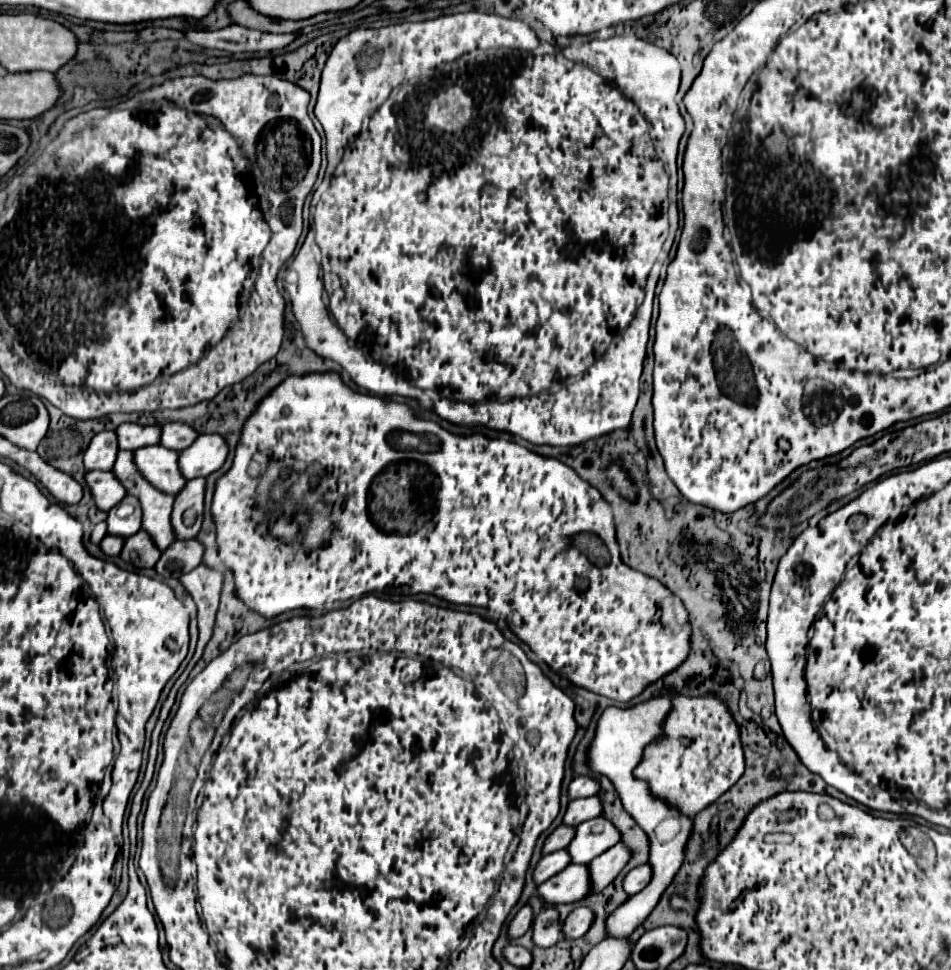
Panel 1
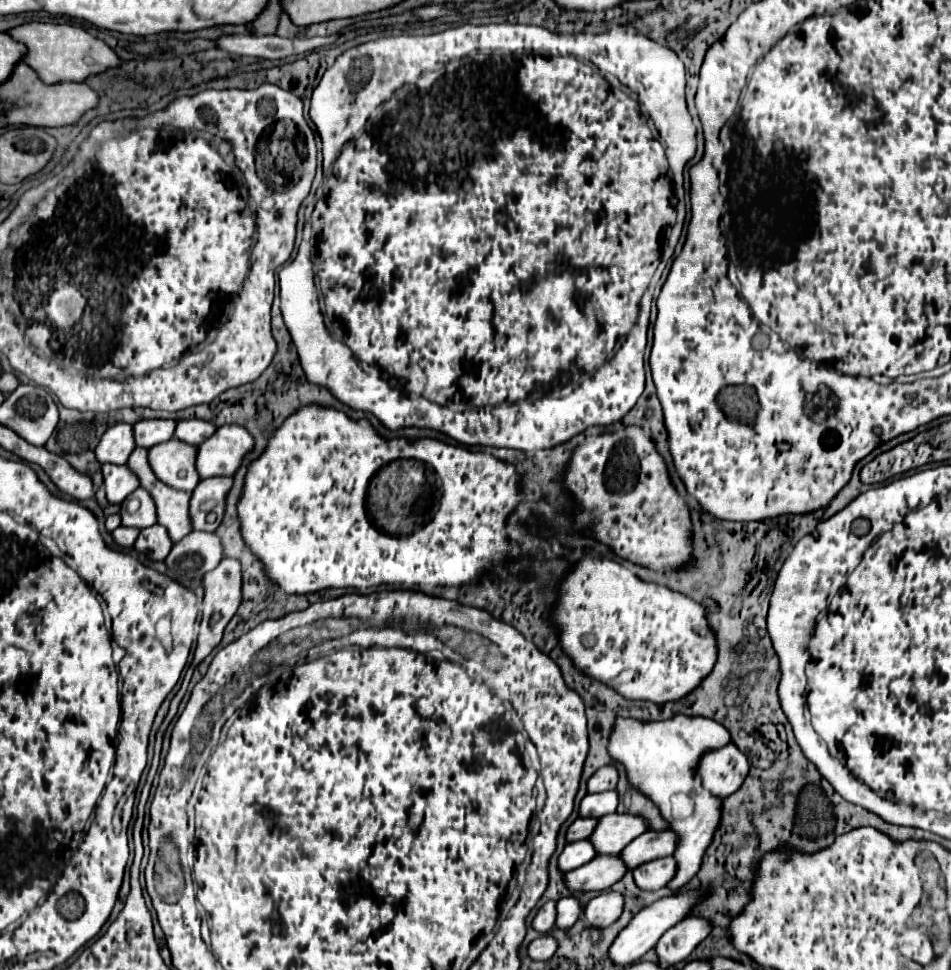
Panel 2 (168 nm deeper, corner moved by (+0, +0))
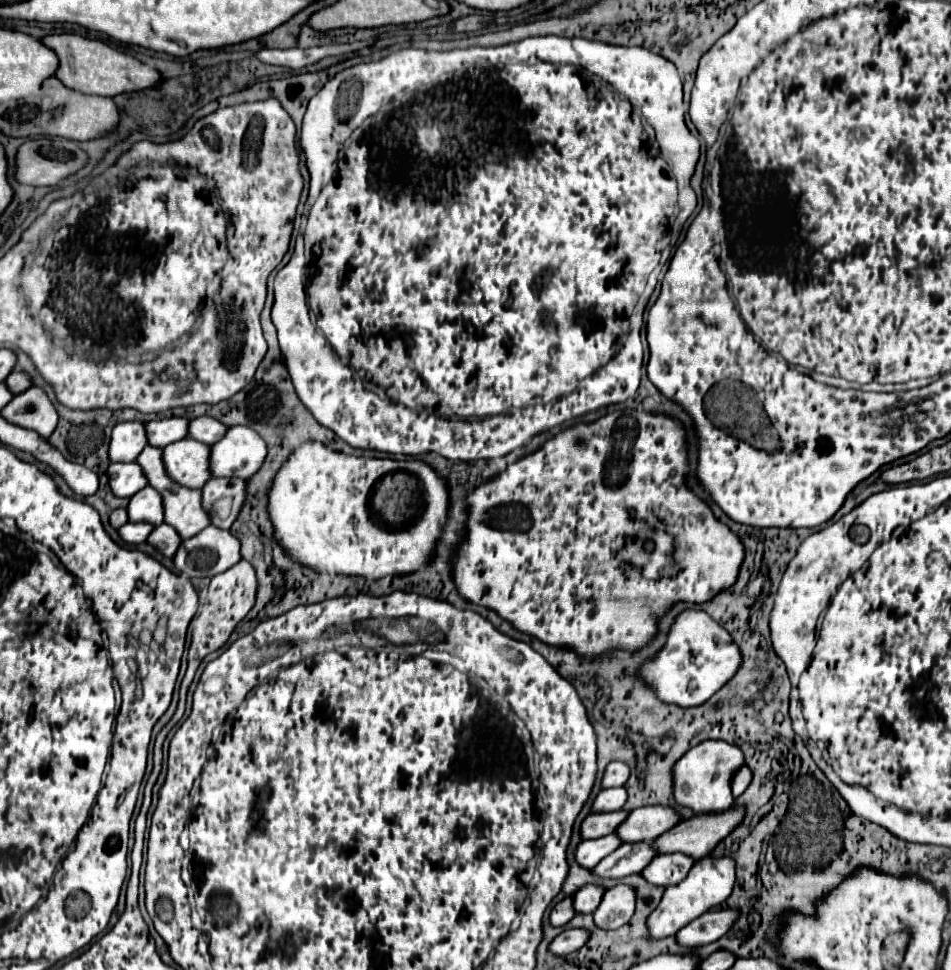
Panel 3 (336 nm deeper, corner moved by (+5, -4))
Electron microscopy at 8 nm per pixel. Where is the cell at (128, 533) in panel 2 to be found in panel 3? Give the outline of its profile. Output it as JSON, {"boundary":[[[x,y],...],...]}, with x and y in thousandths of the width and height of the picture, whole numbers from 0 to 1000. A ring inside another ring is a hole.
{"boundary":[[[134,538],[131,542],[127,542],[125,544],[125,553],[127,553],[127,557],[129,559],[134,559],[134,561],[148,561],[148,559],[152,559],[155,557],[155,551],[159,548],[161,544],[159,542],[155,542],[155,540],[138,540],[138,538]]]}

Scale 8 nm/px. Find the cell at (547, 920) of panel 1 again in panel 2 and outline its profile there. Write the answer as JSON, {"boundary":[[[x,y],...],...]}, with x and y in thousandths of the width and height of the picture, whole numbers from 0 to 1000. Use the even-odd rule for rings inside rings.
{"boundary":[[[595,924],[587,928],[587,944],[585,944],[585,955],[587,957],[601,957],[604,951],[612,944],[614,932],[606,924]]]}

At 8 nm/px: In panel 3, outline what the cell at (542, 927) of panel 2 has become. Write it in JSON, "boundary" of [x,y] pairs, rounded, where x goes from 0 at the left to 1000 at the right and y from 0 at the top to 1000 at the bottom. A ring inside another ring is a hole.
{"boundary":[[[596,924],[596,926],[592,926],[590,930],[586,930],[586,932],[581,934],[581,938],[579,938],[579,942],[577,942],[579,955],[594,955],[594,953],[605,944],[600,930],[603,930],[603,926]]]}

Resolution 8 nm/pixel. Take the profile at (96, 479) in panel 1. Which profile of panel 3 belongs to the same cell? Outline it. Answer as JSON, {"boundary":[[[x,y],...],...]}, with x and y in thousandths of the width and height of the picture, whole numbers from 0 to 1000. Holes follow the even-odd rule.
{"boundary":[[[144,476],[138,478],[117,478],[113,485],[115,501],[123,513],[138,513],[148,503],[155,501],[155,493],[146,485]]]}

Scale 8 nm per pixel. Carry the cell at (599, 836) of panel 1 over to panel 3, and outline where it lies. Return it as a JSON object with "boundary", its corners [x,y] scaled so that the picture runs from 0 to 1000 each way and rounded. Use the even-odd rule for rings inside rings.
{"boundary":[[[680,831],[664,835],[661,841],[647,854],[647,862],[657,868],[685,868],[714,847],[710,835],[697,831]]]}

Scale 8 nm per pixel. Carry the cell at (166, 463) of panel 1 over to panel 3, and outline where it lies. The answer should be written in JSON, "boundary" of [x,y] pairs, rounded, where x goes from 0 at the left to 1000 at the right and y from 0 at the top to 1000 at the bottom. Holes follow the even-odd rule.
{"boundary":[[[192,452],[171,462],[171,480],[176,491],[195,503],[209,505],[218,493],[222,493],[218,485],[218,464],[211,456],[203,452]]]}

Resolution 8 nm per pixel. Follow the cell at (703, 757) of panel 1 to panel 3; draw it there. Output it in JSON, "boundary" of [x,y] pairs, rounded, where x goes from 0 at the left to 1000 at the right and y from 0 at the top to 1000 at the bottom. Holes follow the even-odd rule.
{"boundary":[[[779,790],[779,792],[771,798],[771,802],[769,802],[771,821],[773,821],[773,823],[779,821],[779,819],[783,816],[783,812],[788,810],[788,806],[790,806],[790,794],[788,794],[785,790]]]}

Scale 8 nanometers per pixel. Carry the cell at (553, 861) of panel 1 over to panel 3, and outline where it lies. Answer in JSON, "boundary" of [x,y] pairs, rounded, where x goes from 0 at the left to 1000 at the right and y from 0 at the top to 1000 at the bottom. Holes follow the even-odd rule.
{"boundary":[[[647,860],[628,864],[628,866],[613,866],[607,874],[605,874],[605,889],[611,895],[621,897],[621,893],[626,893],[630,887],[634,887],[638,880],[642,880],[647,874],[651,874],[651,864],[647,864]]]}

